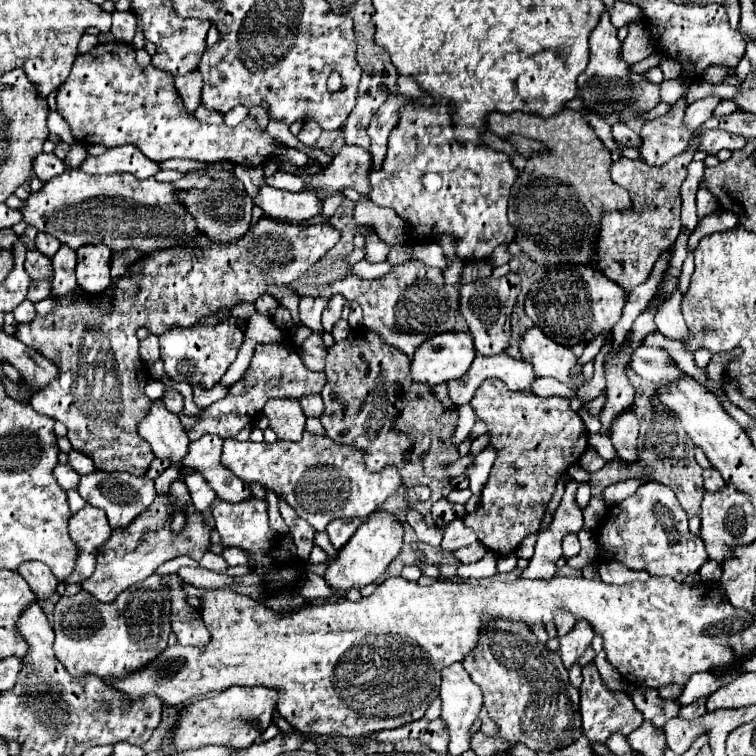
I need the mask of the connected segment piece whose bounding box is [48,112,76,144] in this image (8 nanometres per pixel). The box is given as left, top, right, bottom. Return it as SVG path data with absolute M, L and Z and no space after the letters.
M50 112L50 116L48 116L48 128L50 128L50 132L58 134L62 142L66 142L66 144L74 144L76 142L76 138L72 136L68 124L64 124L64 118L58 112Z

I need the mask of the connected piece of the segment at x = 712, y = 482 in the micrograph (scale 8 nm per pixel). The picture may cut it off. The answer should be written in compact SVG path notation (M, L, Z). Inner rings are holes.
M710 468L710 470L704 470L704 486L706 486L708 492L710 490L716 492L716 490L724 488L724 480L722 480L722 476L714 468Z

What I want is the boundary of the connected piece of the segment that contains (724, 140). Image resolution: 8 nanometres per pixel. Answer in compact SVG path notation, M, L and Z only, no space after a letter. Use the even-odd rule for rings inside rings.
M706 130L702 140L700 140L700 150L708 152L708 154L718 154L722 148L728 150L740 150L746 144L746 138L742 136L732 136L724 130Z

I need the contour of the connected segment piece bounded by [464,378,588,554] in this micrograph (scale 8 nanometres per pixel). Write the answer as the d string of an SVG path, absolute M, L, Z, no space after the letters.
M488 378L476 390L476 396L470 400L470 406L478 420L486 422L490 434L490 446L498 452L490 478L482 490L480 506L474 514L464 516L464 524L472 528L478 540L496 554L508 554L518 548L518 544L532 532L538 532L542 522L544 504L556 492L556 482L564 472L580 460L588 448L588 432L580 416L570 408L568 398L540 398L530 392L512 392L504 386L500 378Z

